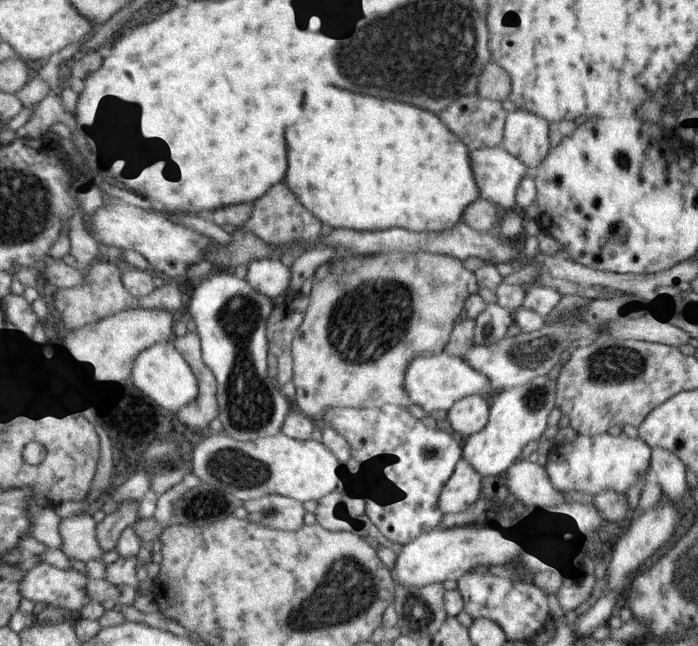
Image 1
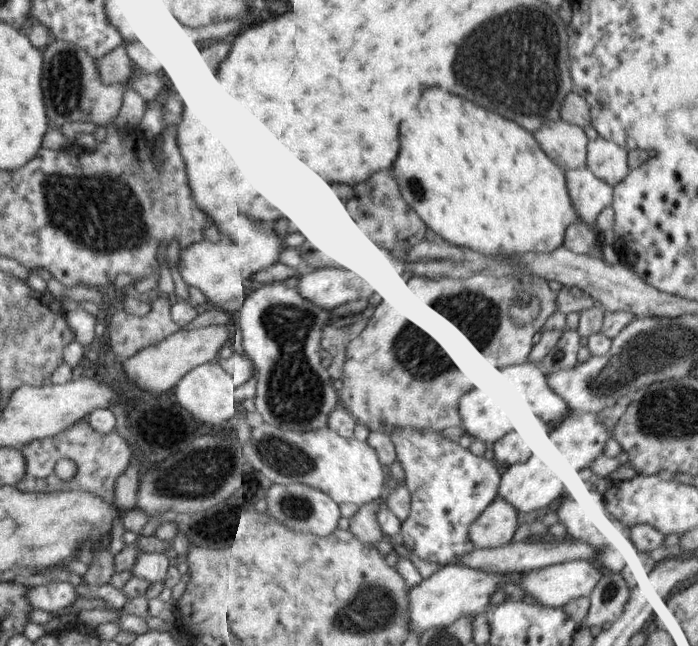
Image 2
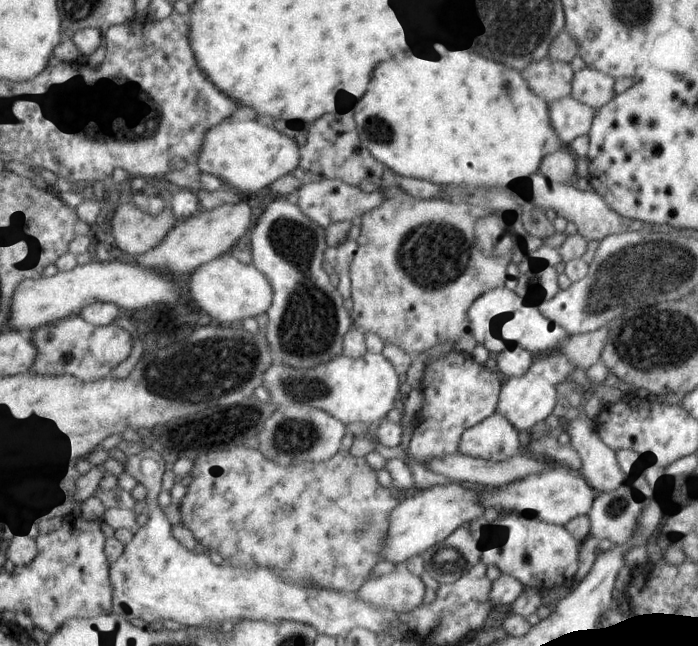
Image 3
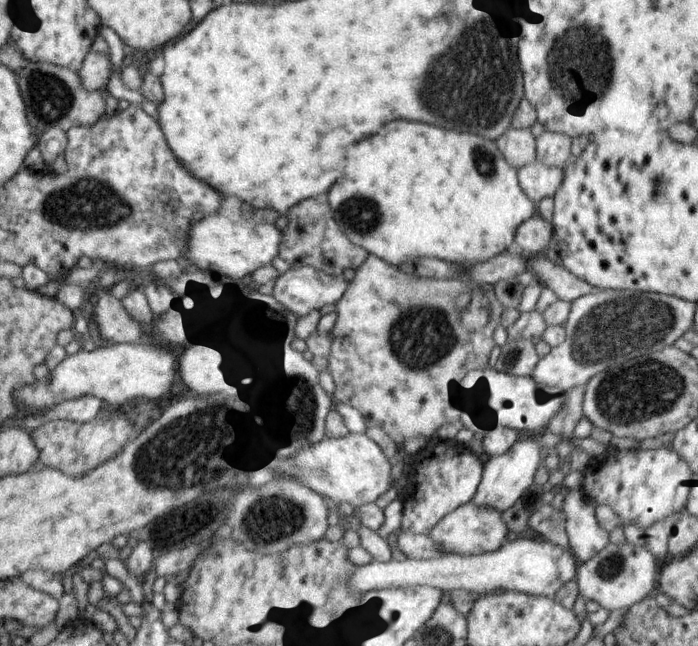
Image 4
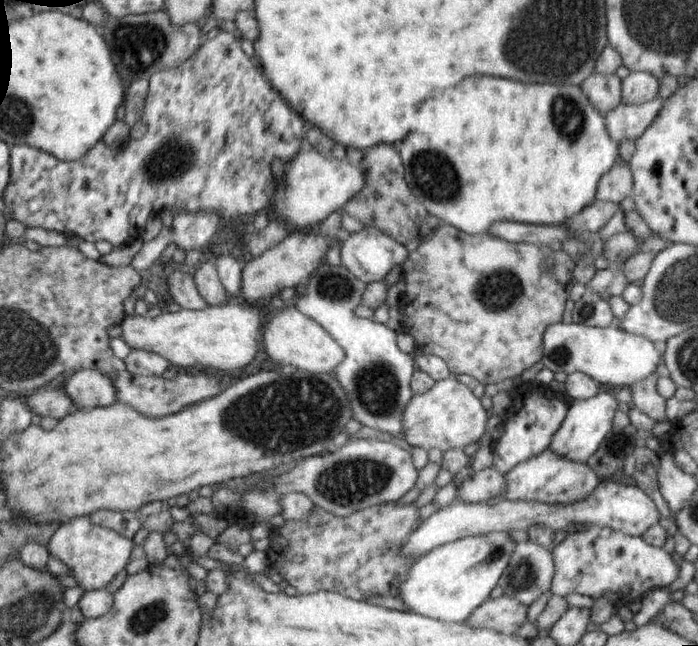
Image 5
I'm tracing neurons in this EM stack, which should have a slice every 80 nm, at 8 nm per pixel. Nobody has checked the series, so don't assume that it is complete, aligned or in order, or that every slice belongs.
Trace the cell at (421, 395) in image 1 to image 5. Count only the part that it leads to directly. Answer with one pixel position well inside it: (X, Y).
(613, 358)

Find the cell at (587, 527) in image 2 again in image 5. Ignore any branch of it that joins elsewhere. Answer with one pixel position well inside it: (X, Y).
(677, 487)

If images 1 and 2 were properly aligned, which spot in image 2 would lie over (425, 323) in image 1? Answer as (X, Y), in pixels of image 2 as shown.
(503, 338)

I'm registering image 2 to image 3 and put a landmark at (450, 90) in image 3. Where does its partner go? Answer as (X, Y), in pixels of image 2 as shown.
(482, 152)

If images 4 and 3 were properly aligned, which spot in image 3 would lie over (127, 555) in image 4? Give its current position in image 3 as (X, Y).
(139, 454)

